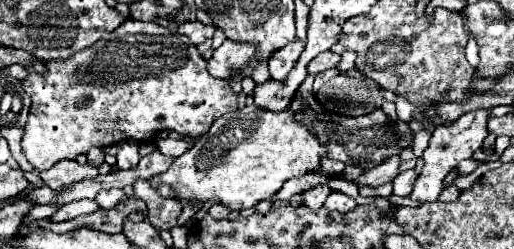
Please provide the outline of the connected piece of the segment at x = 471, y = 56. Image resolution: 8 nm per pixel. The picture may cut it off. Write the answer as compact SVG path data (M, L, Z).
M470 35L467 46L465 48L465 55L471 66L475 68L478 65L480 58L476 40L472 35Z

